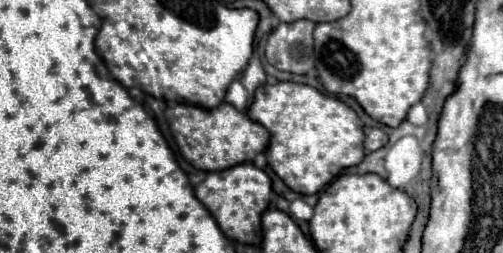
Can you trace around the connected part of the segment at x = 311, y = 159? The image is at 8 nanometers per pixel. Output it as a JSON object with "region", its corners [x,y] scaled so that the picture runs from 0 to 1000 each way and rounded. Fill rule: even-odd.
{"region":[[[517,336],[493,462],[537,518],[537,573],[529,589],[533,652],[596,771],[636,763],[684,668],[724,628],[724,494],[712,455],[676,391],[644,375],[616,336]]]}

